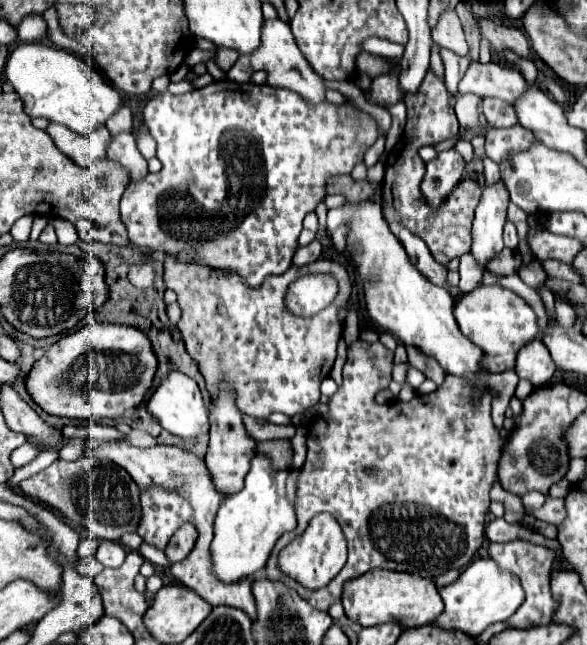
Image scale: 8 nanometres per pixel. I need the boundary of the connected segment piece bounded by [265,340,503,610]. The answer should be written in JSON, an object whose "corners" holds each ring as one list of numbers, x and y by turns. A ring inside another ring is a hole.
{"corners":[[355,340,349,350,347,350,347,360,345,360,345,366,343,366,343,386,331,396,329,400,329,412,327,414,321,414,317,416,309,428,307,428,307,460,301,468,301,476,299,476,299,484,297,484,297,528,283,534,281,540,275,544,273,548,273,554,265,566,265,576,271,578,271,580,281,580,285,582,287,586,293,588,293,580,289,576,283,576,283,572,279,572,279,552,293,540,297,538,303,528,307,528,309,520,319,514,319,512,329,512,333,514,333,518,337,518,339,526,343,528,345,532,345,538,349,542,349,558,347,558,347,564,343,566,343,570,331,580,331,584,327,584,327,588,319,588,319,590,307,590,299,584,299,588,295,588,307,602,313,604,313,608,319,608,319,610,327,610,335,600,341,600,341,590,343,590,343,584,345,580,349,578,357,578,373,568,387,568,387,570,395,570,395,572,409,572,409,574,417,574,421,578,437,578,441,574,445,574,447,570,451,570,451,564,453,564,453,570,463,570,465,566,469,566,469,562,473,560,473,554,479,550,479,546,483,544,483,538,485,538,485,514,489,510,489,490,493,486,493,482,497,480,497,460,501,456,501,446,503,446,503,440,499,436,499,430,495,428,493,420,491,420,491,400,483,400,483,404,479,404,479,408,471,408,471,404,467,404,467,400,463,400,463,384,459,384,459,376,447,376,445,382,431,394,423,396,423,398,415,398,411,402,401,402,401,400,395,400,391,404,377,404,373,398,379,390,387,388,389,382,391,382,391,366,393,366,393,352,387,350,381,342,363,342,363,340],[365,468,377,468,377,476,369,476,365,474]]}

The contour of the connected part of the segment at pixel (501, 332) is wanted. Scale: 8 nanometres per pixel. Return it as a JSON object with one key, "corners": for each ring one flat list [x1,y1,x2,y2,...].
{"corners":[[499,284,479,286,463,294,457,300,453,314,461,328,461,334,483,350,483,364,487,364,487,370,491,372,513,368,519,348,533,340,537,334,537,316,533,308,519,294]]}

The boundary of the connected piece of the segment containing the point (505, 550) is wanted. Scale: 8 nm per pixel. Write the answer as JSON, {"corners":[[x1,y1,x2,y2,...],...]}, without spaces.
{"corners":[[509,540,509,542,501,542,501,544,489,542,487,552,489,552,489,558,499,564,499,568,519,576,523,590,525,590,525,602,517,608,517,612,511,618,503,620,503,624,507,628,533,628,533,626,551,624,553,610,557,608,557,604,551,596,551,588,549,588,549,574,551,574,551,566,555,560,555,550,549,550,545,546,539,546,539,544,533,544,527,540]]}

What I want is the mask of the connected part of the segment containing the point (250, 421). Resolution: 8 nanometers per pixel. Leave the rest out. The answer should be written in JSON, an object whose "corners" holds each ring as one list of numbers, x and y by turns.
{"corners":[[243,414,243,424,245,430,255,438,255,440,275,440,275,438,287,438,291,440,295,434,295,426,275,426,267,420,261,418,251,418,247,414]]}

